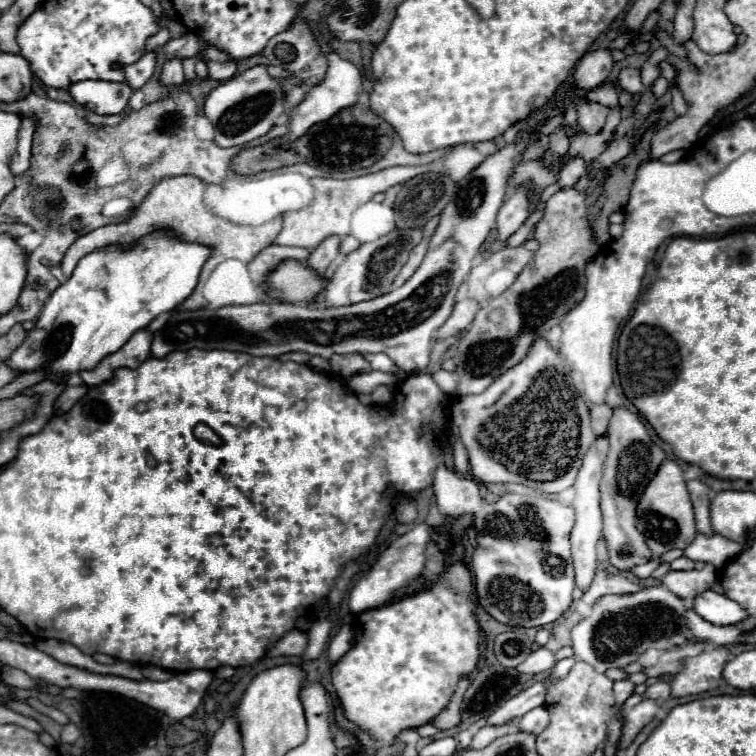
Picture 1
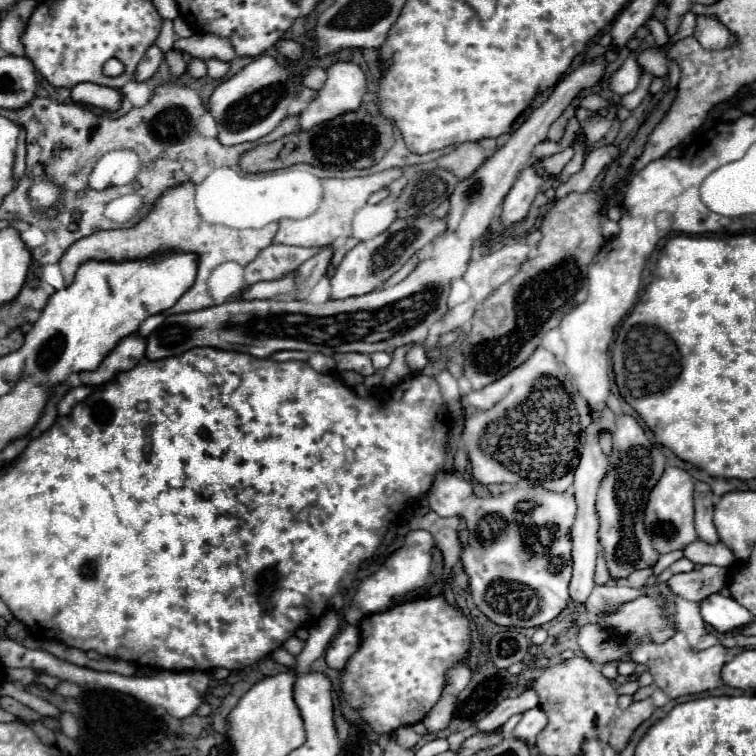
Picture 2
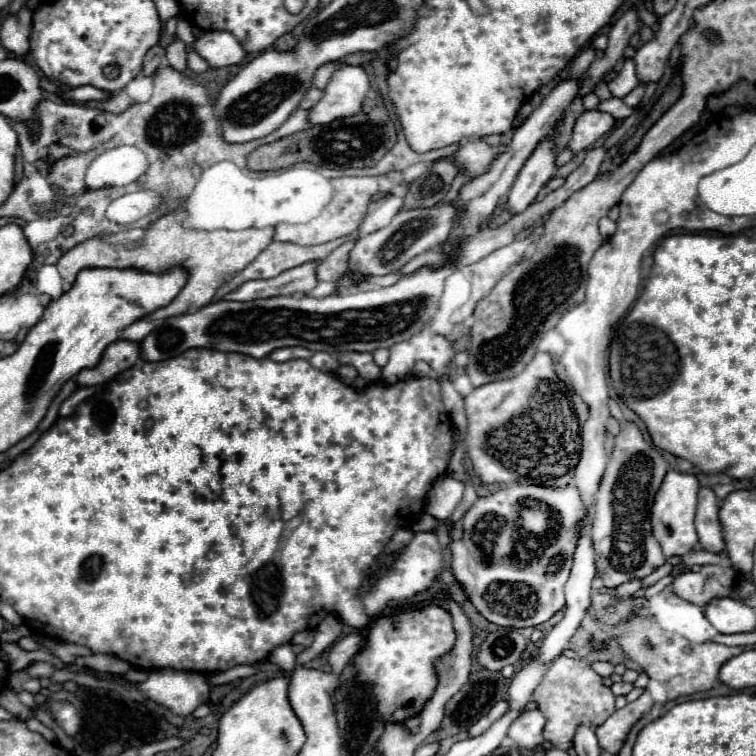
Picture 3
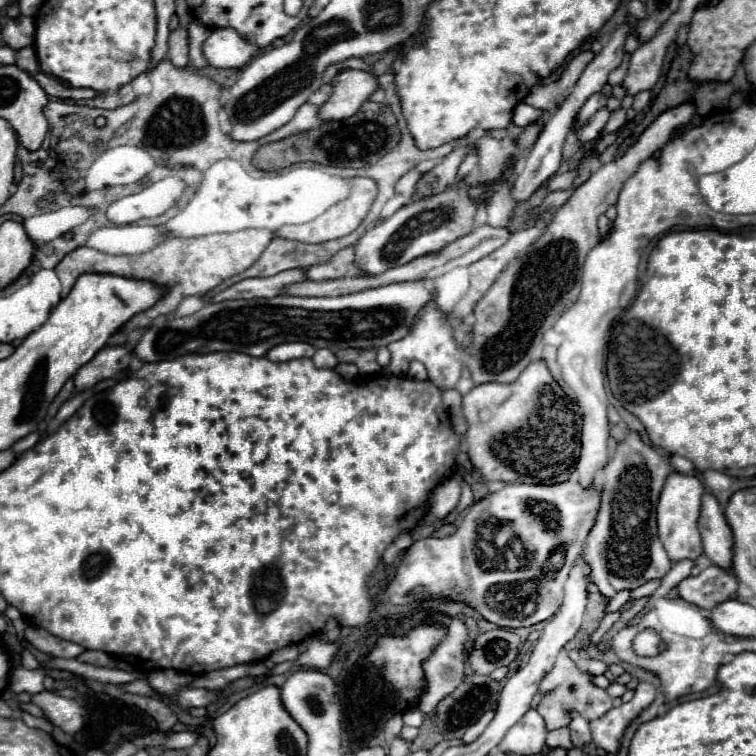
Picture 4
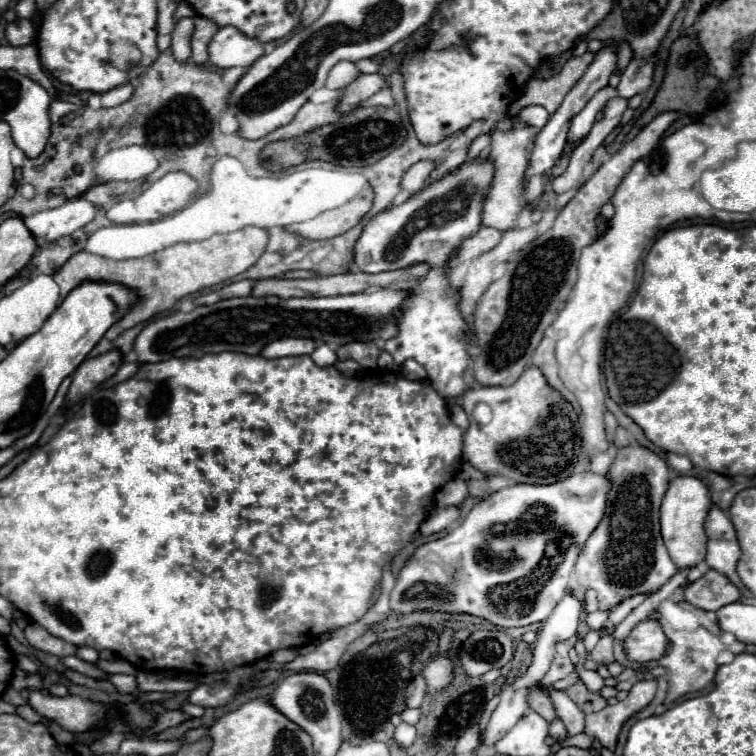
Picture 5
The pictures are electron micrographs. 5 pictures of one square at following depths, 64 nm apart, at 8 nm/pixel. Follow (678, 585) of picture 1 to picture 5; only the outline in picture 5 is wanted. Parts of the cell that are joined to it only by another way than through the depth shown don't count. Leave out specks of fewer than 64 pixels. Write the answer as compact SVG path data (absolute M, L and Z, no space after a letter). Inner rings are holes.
M708 570L702 578L696 582L688 582L684 586L684 598L702 610L712 610L716 612L724 604L740 600L740 590L736 584L732 584L724 574L716 570Z

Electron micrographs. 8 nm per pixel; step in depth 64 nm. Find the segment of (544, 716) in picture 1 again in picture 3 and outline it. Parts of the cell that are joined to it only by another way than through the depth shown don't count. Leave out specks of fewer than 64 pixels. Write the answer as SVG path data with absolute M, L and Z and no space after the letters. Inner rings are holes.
M538 708L526 710L518 716L518 720L510 726L508 736L514 740L518 748L536 748L542 744L542 730L544 730L546 718Z

